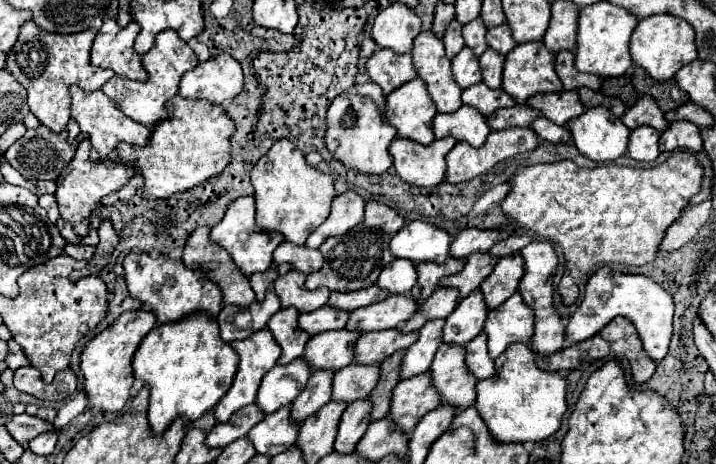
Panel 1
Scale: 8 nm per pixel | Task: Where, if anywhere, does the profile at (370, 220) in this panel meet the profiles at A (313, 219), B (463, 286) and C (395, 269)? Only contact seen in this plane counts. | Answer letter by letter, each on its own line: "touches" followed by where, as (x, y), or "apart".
A: apart
B: apart
C: apart

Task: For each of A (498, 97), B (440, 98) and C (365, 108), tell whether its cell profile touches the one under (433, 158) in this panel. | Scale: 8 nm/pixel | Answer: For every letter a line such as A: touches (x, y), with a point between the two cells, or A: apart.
A: apart
B: apart
C: touches (389, 153)

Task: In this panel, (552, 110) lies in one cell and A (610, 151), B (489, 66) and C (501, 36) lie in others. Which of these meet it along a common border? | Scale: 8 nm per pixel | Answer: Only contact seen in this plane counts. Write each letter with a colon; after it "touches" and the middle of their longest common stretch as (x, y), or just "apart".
A: touches (575, 116)
B: apart
C: apart

